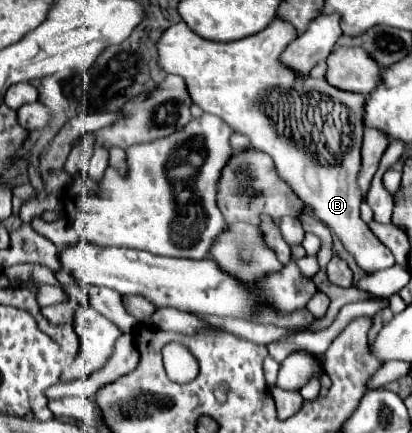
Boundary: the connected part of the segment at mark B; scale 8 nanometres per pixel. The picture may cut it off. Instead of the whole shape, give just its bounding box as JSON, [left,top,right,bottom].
[159,17,395,273]

